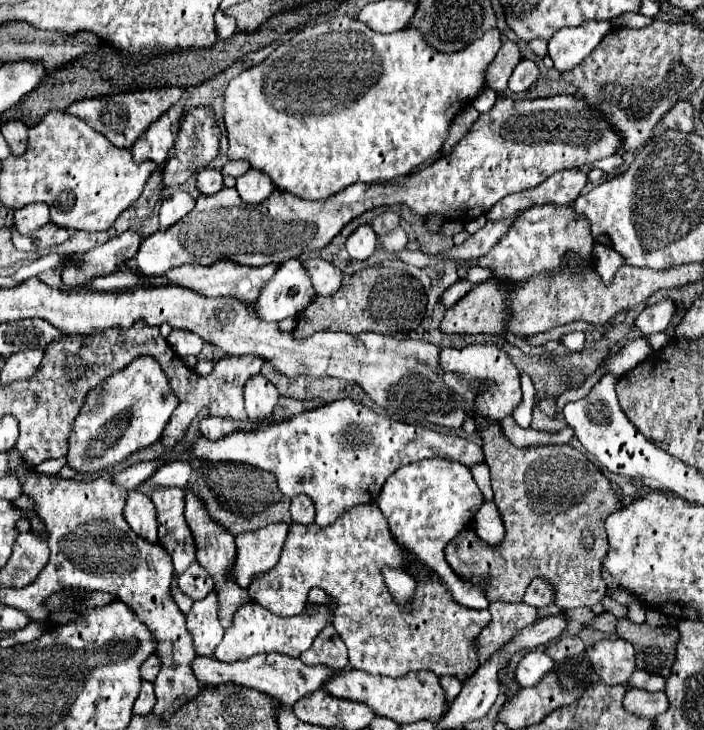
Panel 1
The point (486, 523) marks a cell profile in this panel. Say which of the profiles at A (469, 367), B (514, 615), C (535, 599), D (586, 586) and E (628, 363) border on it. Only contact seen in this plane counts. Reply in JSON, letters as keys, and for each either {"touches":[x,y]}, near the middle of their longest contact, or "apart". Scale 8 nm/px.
{"A":"apart","B":"apart","C":"apart","D":{"touches":[503,525]},"E":"apart"}

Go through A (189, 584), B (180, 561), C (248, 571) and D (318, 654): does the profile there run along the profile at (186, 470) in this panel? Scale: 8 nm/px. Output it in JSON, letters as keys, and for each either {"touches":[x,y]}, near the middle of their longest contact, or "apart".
{"A":"apart","B":{"touches":[165,485]},"C":"apart","D":"apart"}

